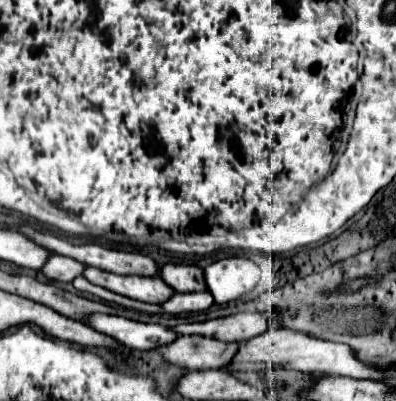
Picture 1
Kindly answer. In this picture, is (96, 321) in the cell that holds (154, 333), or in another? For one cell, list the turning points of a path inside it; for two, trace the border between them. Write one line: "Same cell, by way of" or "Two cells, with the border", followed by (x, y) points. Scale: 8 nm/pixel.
Same cell, by way of (125, 326)

